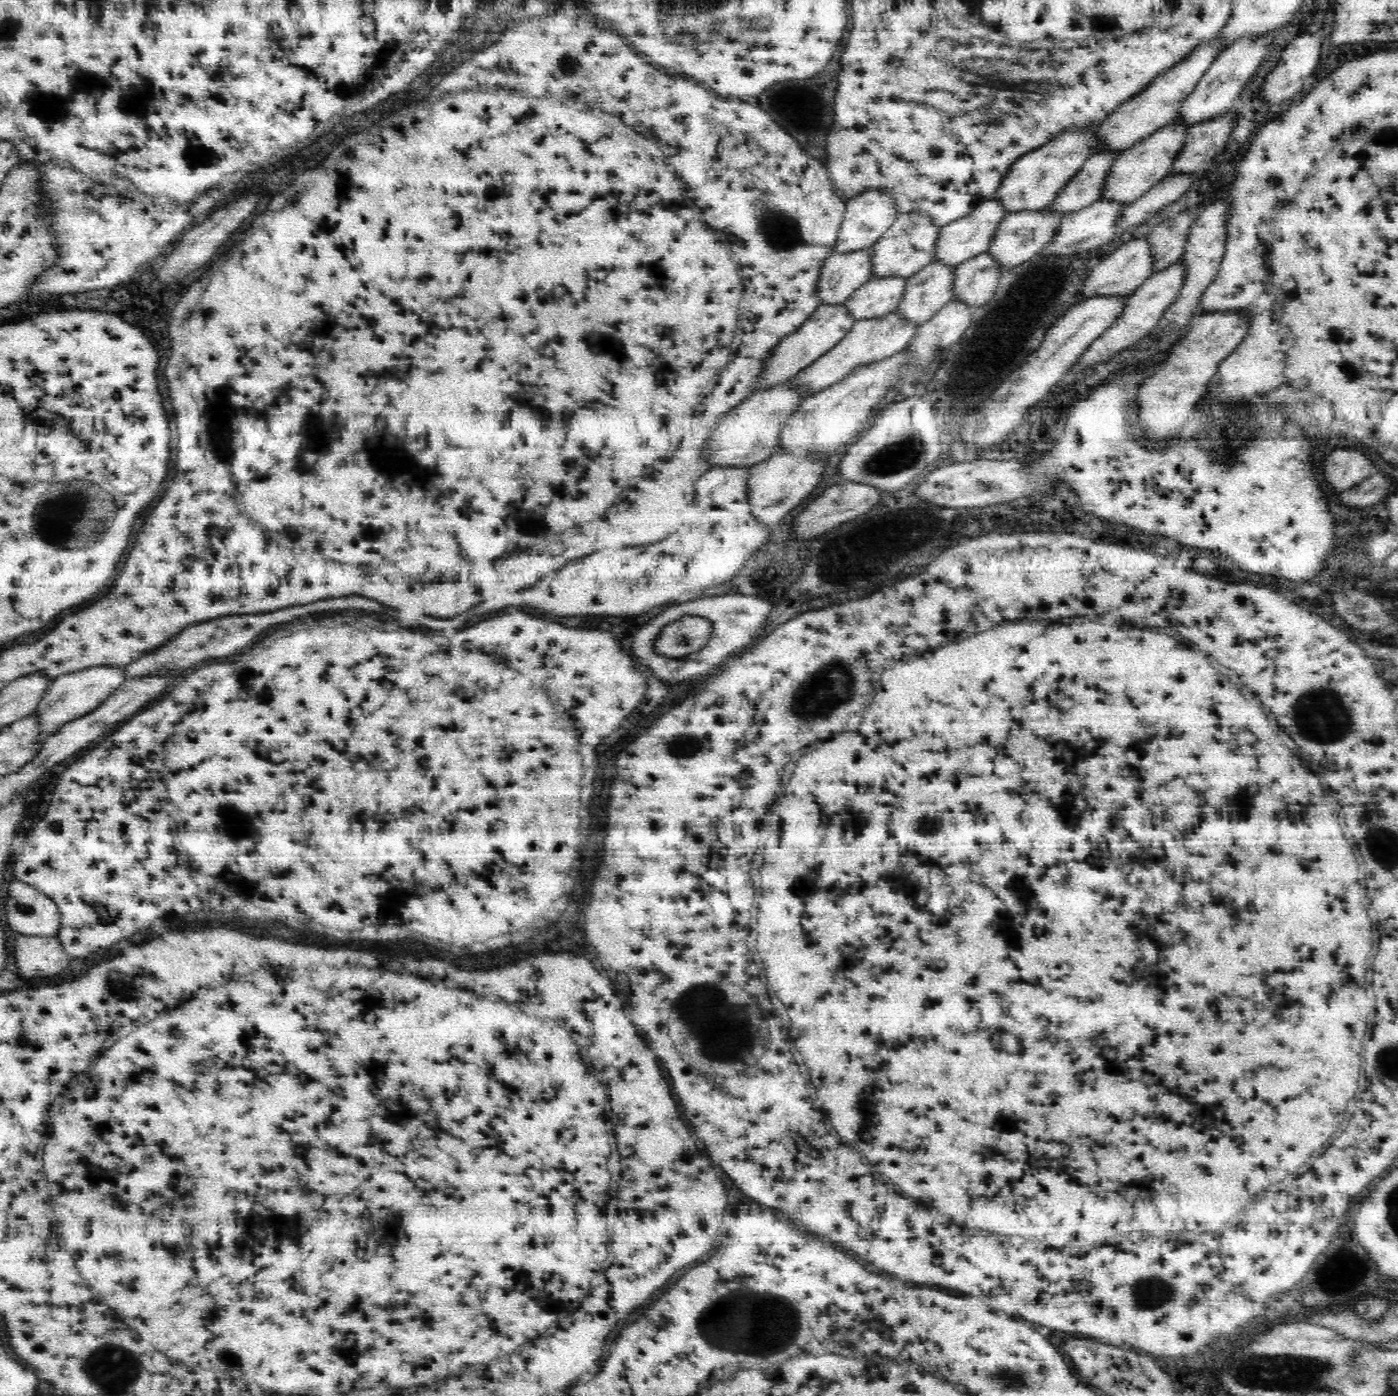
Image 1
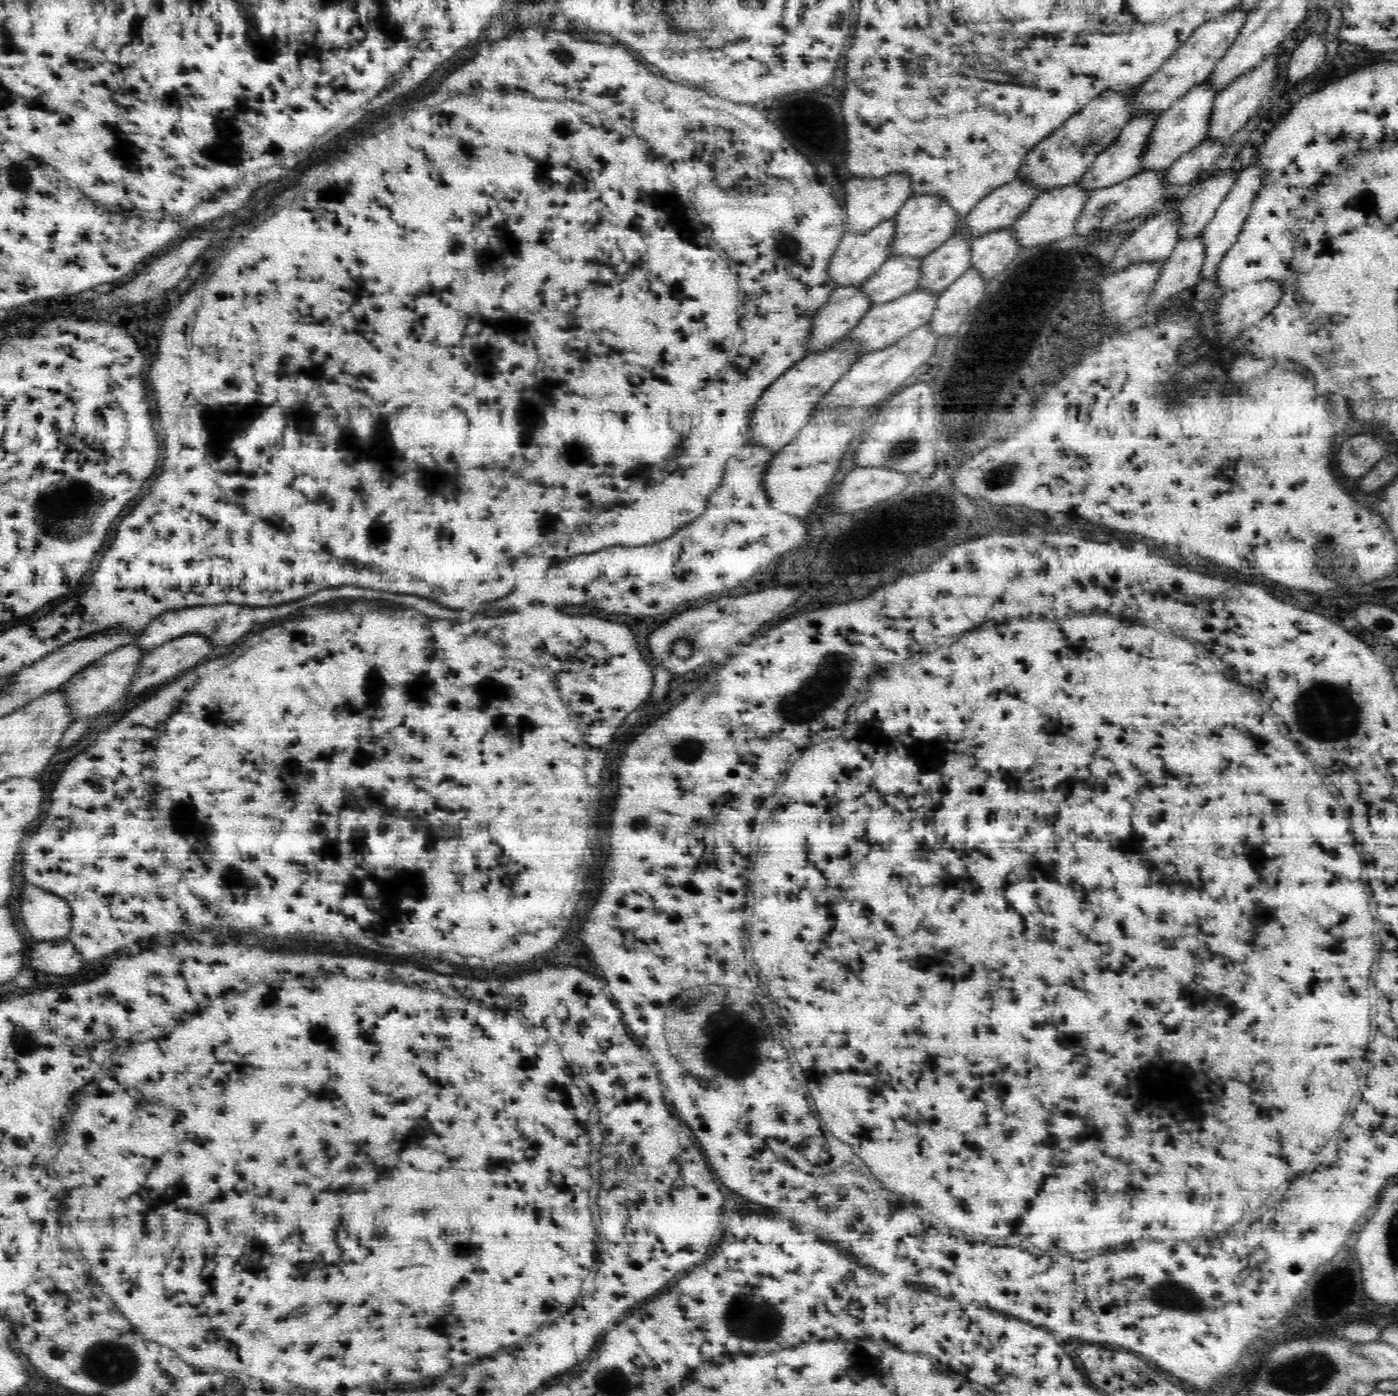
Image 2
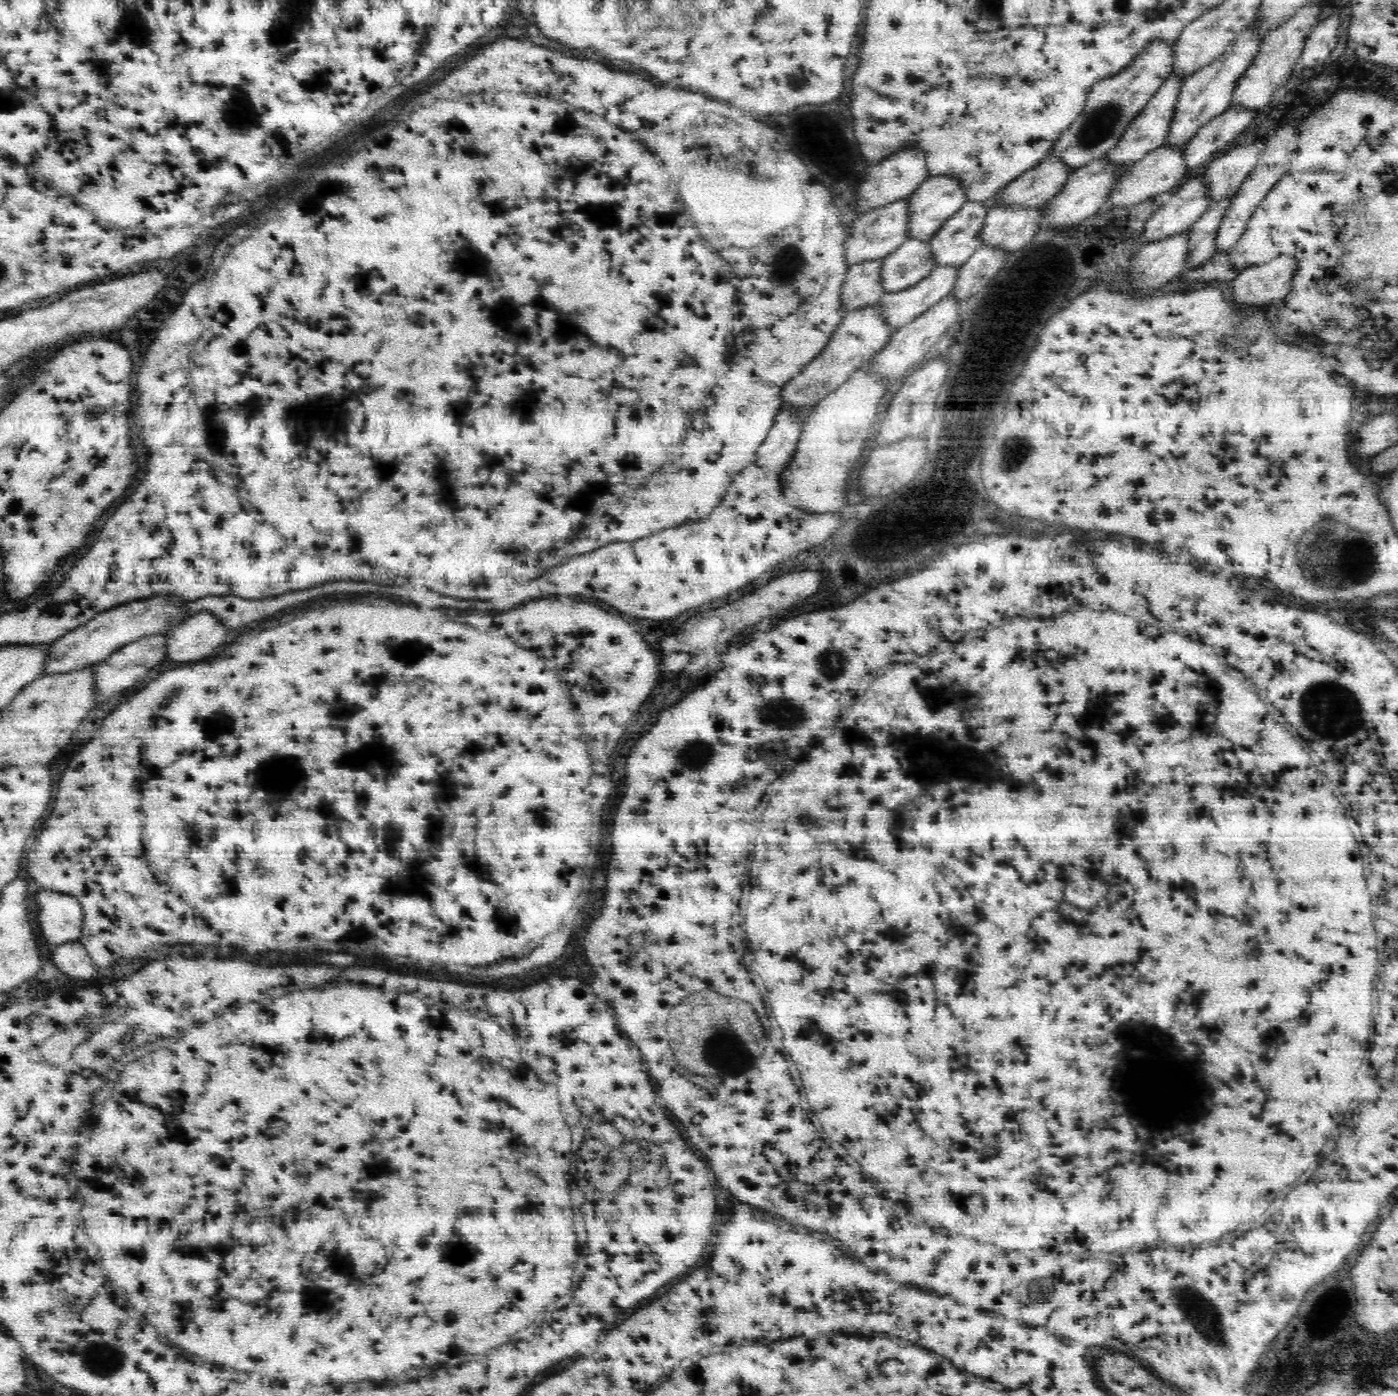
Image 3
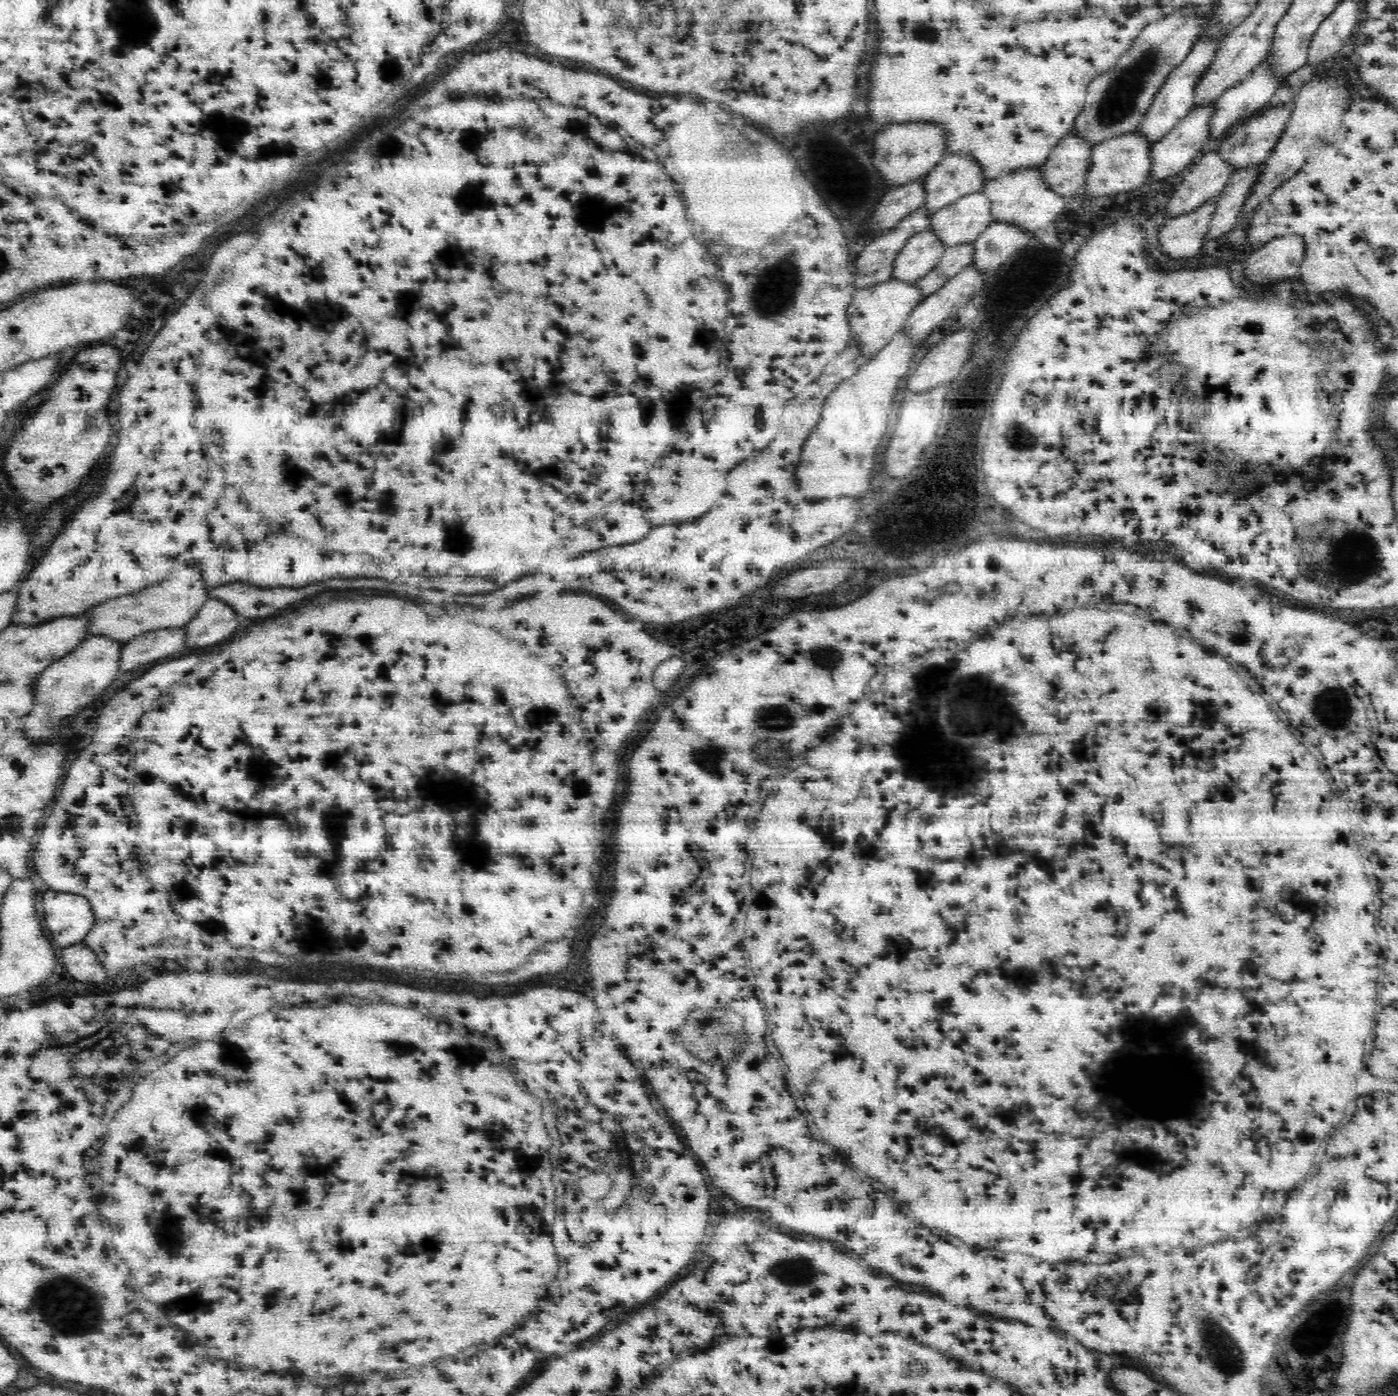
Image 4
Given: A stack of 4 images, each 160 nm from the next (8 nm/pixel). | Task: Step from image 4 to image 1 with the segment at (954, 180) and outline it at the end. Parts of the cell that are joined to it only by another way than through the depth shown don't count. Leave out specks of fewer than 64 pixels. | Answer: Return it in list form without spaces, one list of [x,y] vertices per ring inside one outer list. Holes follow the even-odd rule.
[[[900,213],[894,224],[873,244],[870,262],[874,276],[910,278],[923,266],[936,258],[936,242],[940,236],[940,225],[926,213]]]

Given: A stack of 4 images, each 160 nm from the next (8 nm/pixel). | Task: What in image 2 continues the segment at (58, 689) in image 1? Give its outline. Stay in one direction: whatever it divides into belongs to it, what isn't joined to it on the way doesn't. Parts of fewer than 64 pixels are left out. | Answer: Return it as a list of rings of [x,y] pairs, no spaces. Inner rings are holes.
[[[136,644],[122,646],[102,656],[70,678],[60,690],[66,691],[68,703],[76,713],[76,718],[94,718],[95,715],[117,705],[126,696],[126,689],[134,680],[134,674],[138,672],[138,666],[144,655]]]

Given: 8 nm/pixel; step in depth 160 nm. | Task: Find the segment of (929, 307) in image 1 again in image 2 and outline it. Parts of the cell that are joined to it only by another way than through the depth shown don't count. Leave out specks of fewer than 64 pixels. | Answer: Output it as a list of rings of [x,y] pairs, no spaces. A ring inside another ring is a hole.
[[[955,230],[945,243],[923,258],[918,289],[936,293],[938,296],[944,292],[971,267],[972,243],[968,231]]]

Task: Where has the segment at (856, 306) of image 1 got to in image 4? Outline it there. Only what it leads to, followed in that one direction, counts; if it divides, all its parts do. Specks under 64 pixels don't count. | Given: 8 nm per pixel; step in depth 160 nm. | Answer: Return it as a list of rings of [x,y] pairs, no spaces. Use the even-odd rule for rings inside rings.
[[[932,229],[908,239],[894,260],[892,277],[914,283],[926,276],[940,262],[945,246]]]

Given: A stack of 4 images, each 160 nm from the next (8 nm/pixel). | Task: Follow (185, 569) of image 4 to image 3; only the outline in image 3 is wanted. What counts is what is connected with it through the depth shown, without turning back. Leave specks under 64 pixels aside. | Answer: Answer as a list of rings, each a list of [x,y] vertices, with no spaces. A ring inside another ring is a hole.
[[[157,594],[103,610],[84,625],[52,642],[40,675],[64,674],[88,665],[96,665],[125,644],[145,637],[164,635],[188,617],[186,610],[188,610],[188,601],[182,601],[178,595],[166,594]]]

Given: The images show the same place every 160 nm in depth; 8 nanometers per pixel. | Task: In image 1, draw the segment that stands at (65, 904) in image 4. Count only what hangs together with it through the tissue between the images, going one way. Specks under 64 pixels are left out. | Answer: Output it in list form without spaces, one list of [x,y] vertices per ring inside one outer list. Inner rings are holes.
[[[12,882],[6,898],[6,920],[13,930],[22,935],[56,937],[60,928],[58,905],[34,886]]]

